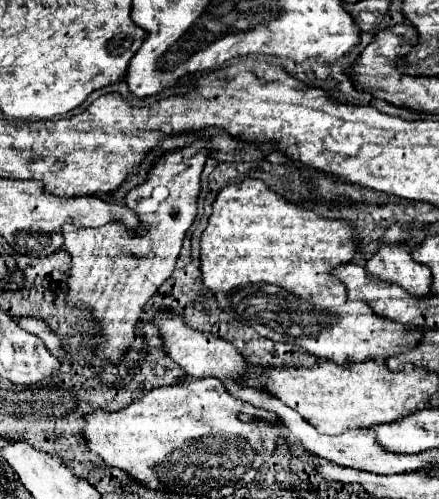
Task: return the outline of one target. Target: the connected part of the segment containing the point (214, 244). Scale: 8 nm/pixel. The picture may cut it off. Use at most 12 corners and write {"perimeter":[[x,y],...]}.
{"perimeter":[[223,188],[203,284],[261,336],[337,364],[423,328],[351,302],[347,220]]}

